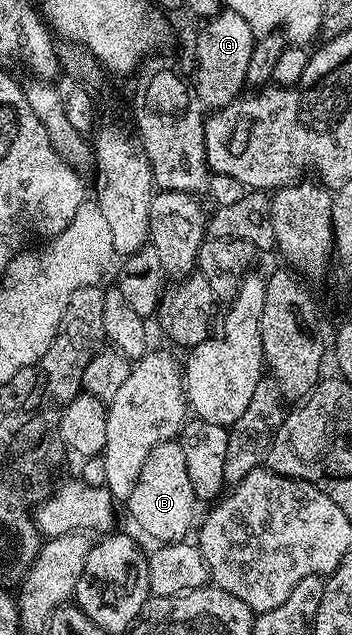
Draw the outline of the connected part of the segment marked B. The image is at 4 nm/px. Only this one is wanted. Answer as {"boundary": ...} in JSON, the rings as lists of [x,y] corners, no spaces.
{"boundary":[[[180,442],[160,443],[155,445],[155,449],[151,449],[147,461],[143,461],[139,481],[135,481],[135,489],[131,489],[127,506],[138,529],[143,534],[158,539],[158,544],[182,542],[188,536],[185,534],[194,530],[193,514],[199,507],[199,501],[191,489],[191,477],[187,477],[187,461],[183,457]]]}

